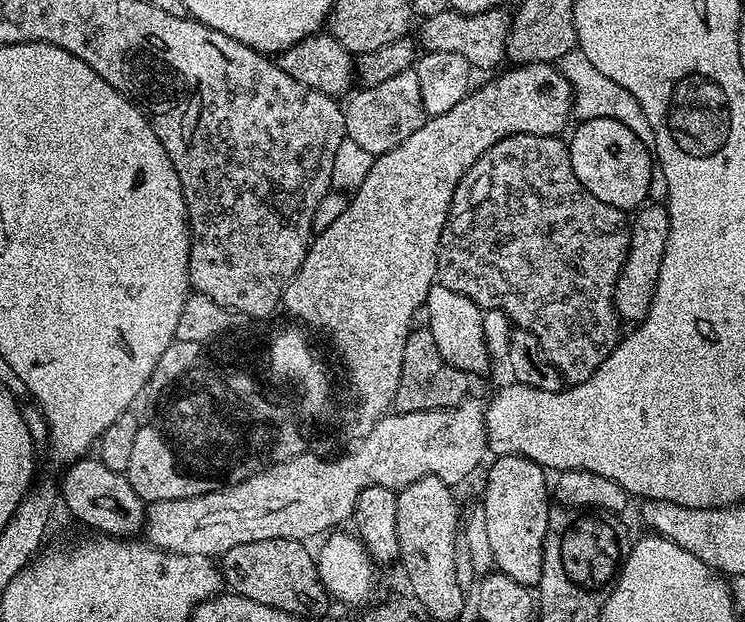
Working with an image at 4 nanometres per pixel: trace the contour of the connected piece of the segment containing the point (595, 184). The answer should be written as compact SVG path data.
M594 118L593 120L581 120L575 125L576 133L573 134L572 140L567 141L568 153L570 154L570 166L574 166L574 174L578 174L578 182L586 186L598 202L606 202L610 206L621 210L636 210L649 199L648 191L652 185L652 170L654 167L654 156L650 151L649 145L643 144L630 130L630 126L622 126L614 118Z

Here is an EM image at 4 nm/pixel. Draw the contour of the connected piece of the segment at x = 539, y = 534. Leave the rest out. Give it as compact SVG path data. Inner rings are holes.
M500 454L495 457L497 460L493 462L492 469L488 472L488 481L484 484L484 500L482 506L486 510L486 531L490 537L490 550L494 550L494 565L499 571L505 572L510 578L514 578L514 582L526 584L529 586L539 585L542 578L542 554L544 553L544 539L546 538L546 530L548 529L548 510L550 507L550 480L547 480L545 469L541 468L536 461L521 456L519 454Z

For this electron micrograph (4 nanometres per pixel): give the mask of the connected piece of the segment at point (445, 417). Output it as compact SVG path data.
M465 398L461 404L454 408L443 408L442 410L426 410L425 412L396 412L395 414L385 414L381 420L376 421L373 428L367 429L363 436L355 445L353 452L348 452L345 456L340 456L337 460L323 460L320 456L310 456L303 454L298 457L292 457L289 460L281 460L279 462L269 463L260 469L259 472L253 472L251 476L240 480L237 484L229 484L227 488L218 488L213 492L207 492L201 496L194 498L160 498L155 502L149 503L146 508L146 536L147 543L154 548L161 548L164 552L177 552L178 554L198 554L199 556L207 556L209 558L223 557L225 552L232 548L242 546L246 542L262 542L263 540L299 540L308 542L311 536L319 537L321 534L327 533L329 530L335 529L343 520L347 521L351 517L352 511L356 509L358 502L358 494L362 494L362 490L366 490L370 486L386 486L393 490L399 490L410 486L410 482L416 482L418 478L426 478L427 476L437 476L442 478L442 482L446 482L450 486L456 486L459 480L464 480L480 463L484 460L484 448L489 447L488 433L486 431L486 404L482 399L472 400L473 398Z

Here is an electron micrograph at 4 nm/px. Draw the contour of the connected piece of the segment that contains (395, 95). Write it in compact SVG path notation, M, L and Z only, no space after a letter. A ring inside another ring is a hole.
M412 68L394 74L394 78L386 78L386 82L378 82L378 86L361 87L359 91L344 108L344 134L372 157L394 150L394 146L406 142L414 130L424 125L422 89L418 87L418 74Z

